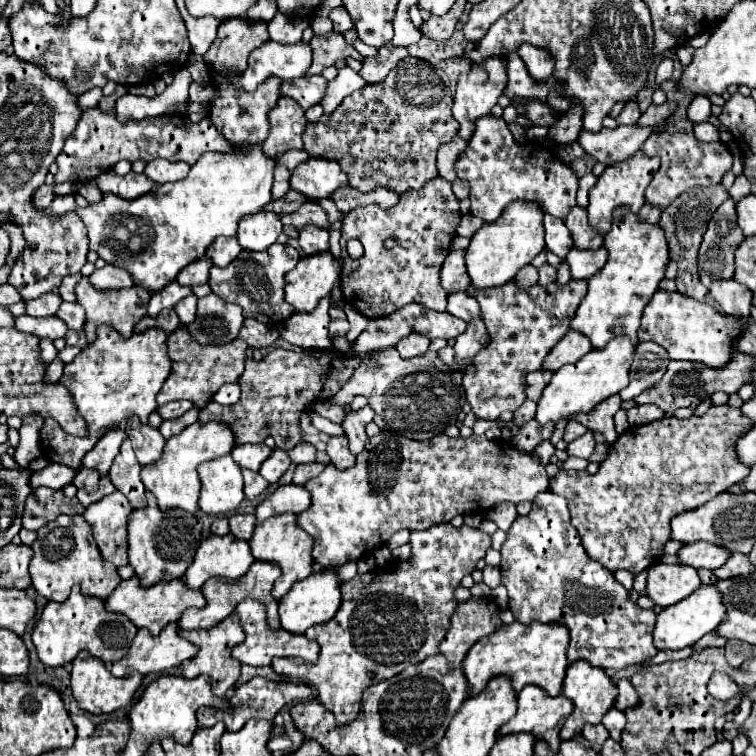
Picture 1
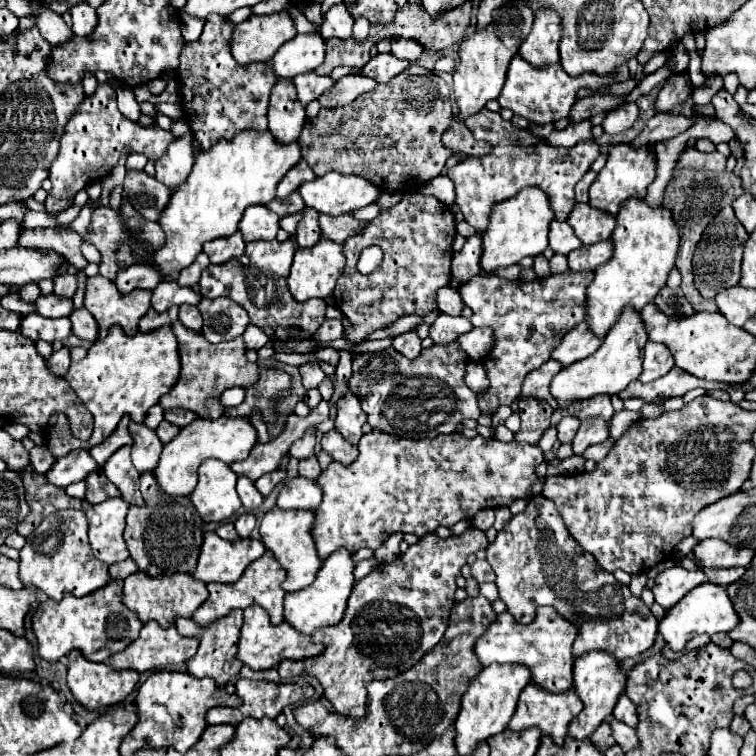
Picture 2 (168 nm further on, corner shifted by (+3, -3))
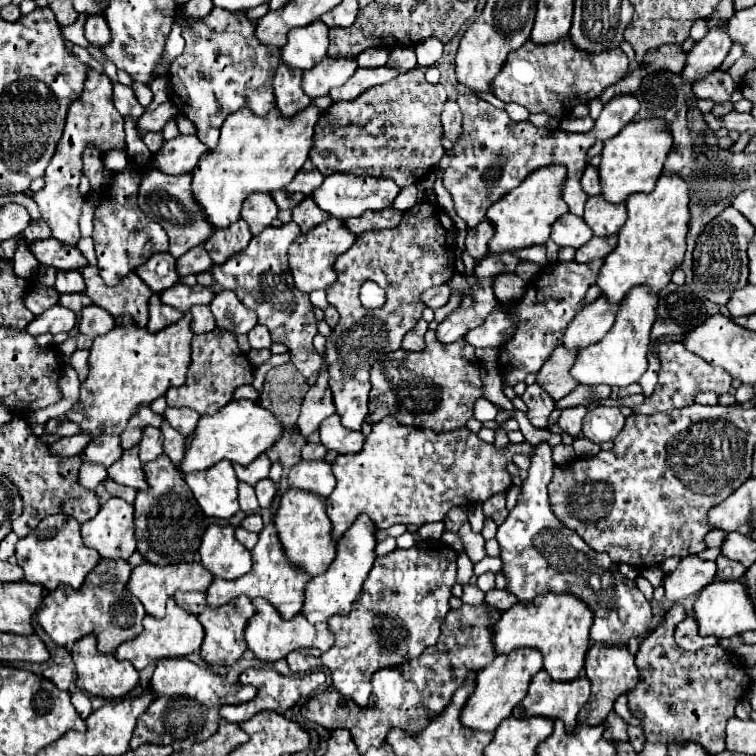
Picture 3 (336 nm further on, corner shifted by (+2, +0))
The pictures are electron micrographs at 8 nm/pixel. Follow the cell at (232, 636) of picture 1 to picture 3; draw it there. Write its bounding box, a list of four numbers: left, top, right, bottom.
[174,592,254,666]

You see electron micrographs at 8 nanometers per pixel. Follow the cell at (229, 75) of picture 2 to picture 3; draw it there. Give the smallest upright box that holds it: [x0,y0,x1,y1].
[170,6,280,146]

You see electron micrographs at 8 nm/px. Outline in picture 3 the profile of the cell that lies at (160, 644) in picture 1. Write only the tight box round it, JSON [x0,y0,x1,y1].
[116,598,204,670]

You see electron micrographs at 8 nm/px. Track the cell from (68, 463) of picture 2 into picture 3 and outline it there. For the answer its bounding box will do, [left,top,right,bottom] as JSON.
[80,436,124,468]

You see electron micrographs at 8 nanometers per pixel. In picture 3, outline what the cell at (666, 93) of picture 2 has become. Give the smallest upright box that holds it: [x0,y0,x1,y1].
[682,20,734,82]

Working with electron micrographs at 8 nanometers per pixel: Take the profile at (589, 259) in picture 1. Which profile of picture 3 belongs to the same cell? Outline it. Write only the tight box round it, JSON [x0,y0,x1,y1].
[576,234,616,262]

